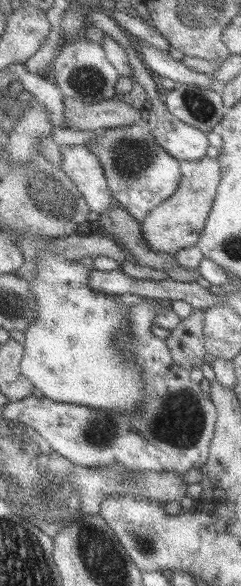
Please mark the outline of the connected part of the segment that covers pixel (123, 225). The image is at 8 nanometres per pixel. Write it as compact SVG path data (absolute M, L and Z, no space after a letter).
M112 205L99 216L99 221L110 235L114 235L134 255L134 259L138 259L138 265L160 270L177 282L196 282L199 277L197 271L182 267L176 256L152 252L142 236L140 223L122 205Z

